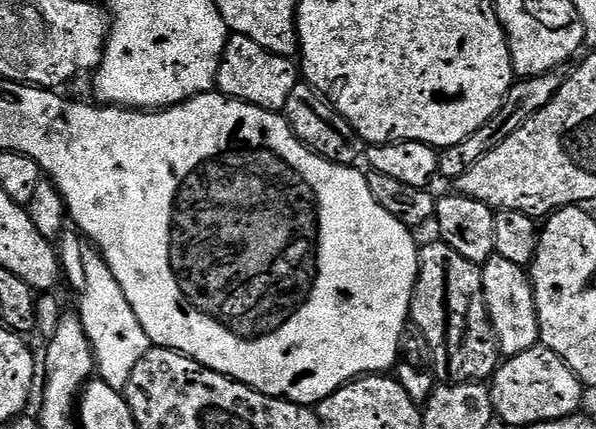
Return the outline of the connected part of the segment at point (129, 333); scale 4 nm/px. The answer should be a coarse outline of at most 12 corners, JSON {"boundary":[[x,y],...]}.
{"boundary":[[80,252],[78,315],[99,379],[122,390],[150,341],[114,270]]}

